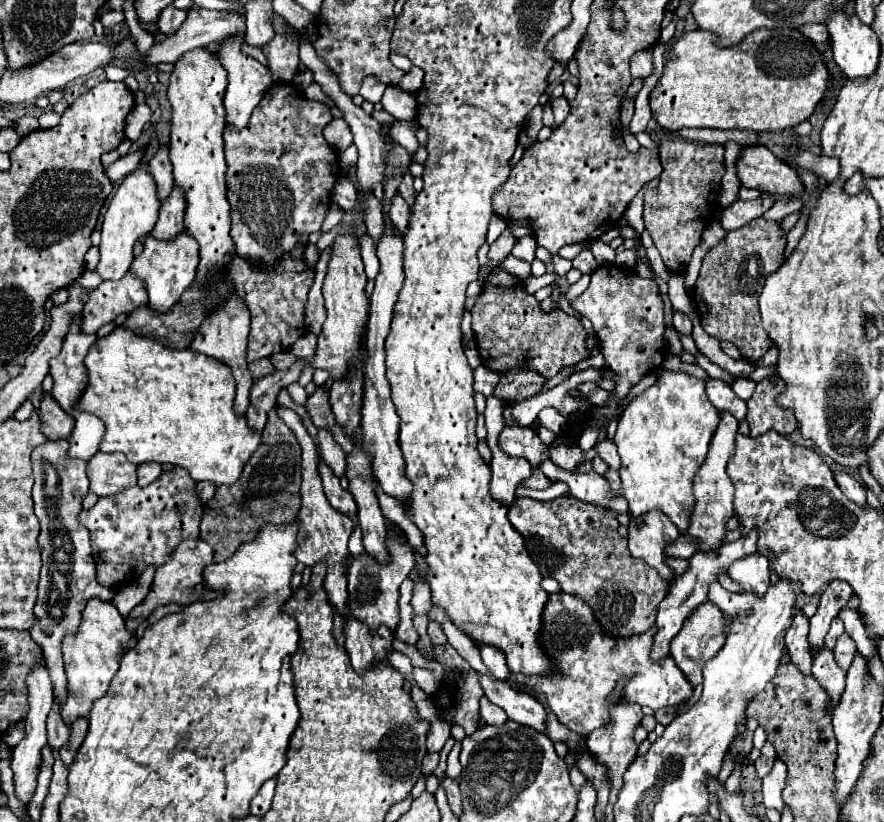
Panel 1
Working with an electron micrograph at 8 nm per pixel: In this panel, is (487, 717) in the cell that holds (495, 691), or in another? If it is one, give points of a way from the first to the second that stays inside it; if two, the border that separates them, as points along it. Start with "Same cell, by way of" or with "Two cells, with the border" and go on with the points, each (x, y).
Two cells, with the border (485, 696), (492, 703), (495, 703), (496, 705), (502, 707), (502, 709), (504, 709), (504, 711), (508, 714), (509, 720)

